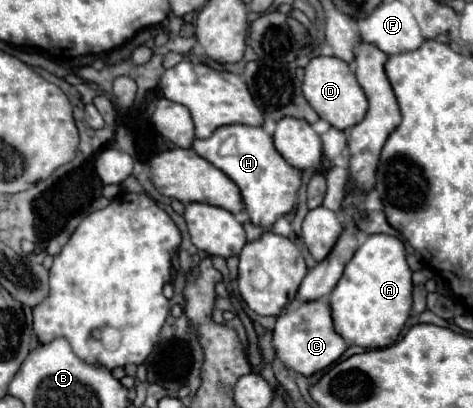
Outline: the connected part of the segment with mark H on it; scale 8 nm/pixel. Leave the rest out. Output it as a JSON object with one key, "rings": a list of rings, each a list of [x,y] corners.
{"rings":[[[224,125],[208,139],[194,139],[192,149],[224,171],[238,187],[254,225],[270,227],[280,215],[292,211],[296,191],[300,189],[300,169],[292,167],[274,147],[274,139],[262,127],[250,125]]]}

